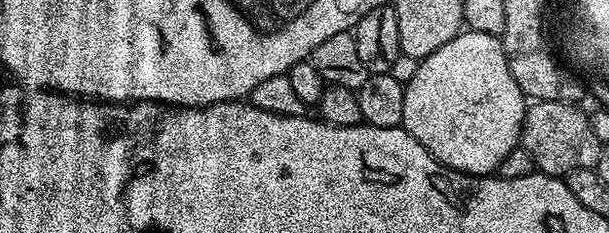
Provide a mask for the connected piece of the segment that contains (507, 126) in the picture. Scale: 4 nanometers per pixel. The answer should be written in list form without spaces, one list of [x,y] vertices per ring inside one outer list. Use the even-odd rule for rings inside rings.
[[[465,29],[451,41],[447,41],[443,49],[435,49],[435,53],[418,62],[415,77],[411,77],[411,81],[405,84],[401,126],[444,167],[462,171],[464,175],[489,177],[496,172],[503,157],[507,157],[511,149],[519,146],[526,106],[525,94],[519,89],[519,85],[515,85],[515,77],[511,77],[500,38]]]

